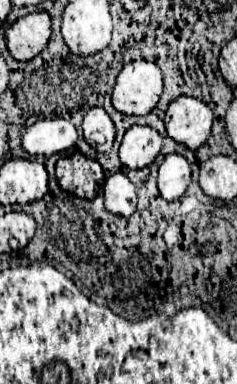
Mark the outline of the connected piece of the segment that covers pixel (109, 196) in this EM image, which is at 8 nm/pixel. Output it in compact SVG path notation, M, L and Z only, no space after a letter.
M123 173L109 175L105 179L103 195L105 195L105 209L107 211L121 215L121 217L129 217L135 213L137 191L127 175L123 175Z

